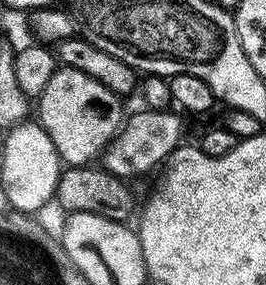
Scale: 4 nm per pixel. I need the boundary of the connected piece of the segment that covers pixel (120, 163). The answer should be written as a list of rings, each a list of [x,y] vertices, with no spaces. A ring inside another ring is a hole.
[[[147,109],[130,115],[123,121],[117,135],[113,137],[108,147],[102,152],[100,166],[106,172],[112,173],[125,180],[132,179],[150,171],[154,166],[159,167],[167,157],[181,145],[184,126],[183,117],[171,109]]]

